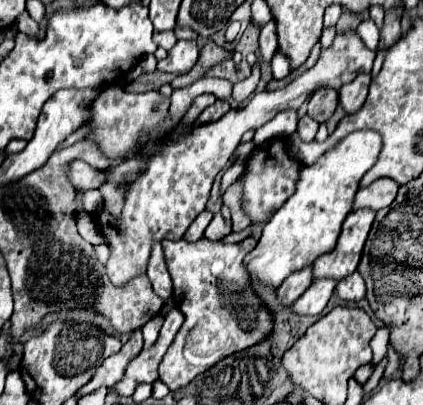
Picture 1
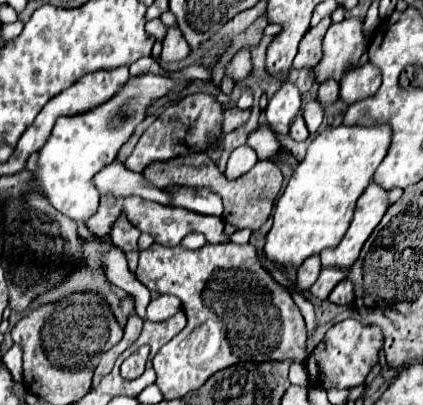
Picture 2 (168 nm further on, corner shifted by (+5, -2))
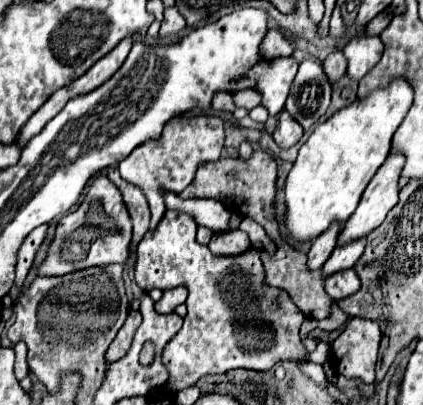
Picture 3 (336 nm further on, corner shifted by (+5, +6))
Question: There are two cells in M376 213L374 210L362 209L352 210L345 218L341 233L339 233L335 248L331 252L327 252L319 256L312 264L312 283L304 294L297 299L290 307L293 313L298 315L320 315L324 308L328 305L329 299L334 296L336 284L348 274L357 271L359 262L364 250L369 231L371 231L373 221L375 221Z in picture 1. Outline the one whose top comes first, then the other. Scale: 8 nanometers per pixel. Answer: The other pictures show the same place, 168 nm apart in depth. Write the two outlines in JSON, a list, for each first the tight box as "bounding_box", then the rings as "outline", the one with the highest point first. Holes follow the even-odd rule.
[{"bounding_box":[312,210,376,283],"outline":[[[352,210],[345,218],[335,248],[319,256],[312,264],[312,283],[331,279],[340,282],[357,271],[369,231],[376,213],[374,210]]]},{"bounding_box":[290,279,336,315],"outline":[[[331,279],[318,280],[311,283],[304,294],[297,299],[290,307],[293,313],[298,315],[320,315],[328,305],[329,299],[334,296],[336,284]]]}]

